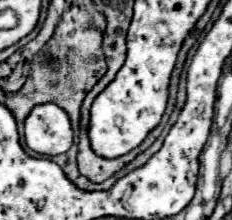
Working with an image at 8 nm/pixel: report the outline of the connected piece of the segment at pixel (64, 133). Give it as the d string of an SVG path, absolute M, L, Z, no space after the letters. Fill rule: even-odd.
M40 104L26 118L26 144L44 156L66 152L74 144L70 116L56 104Z

